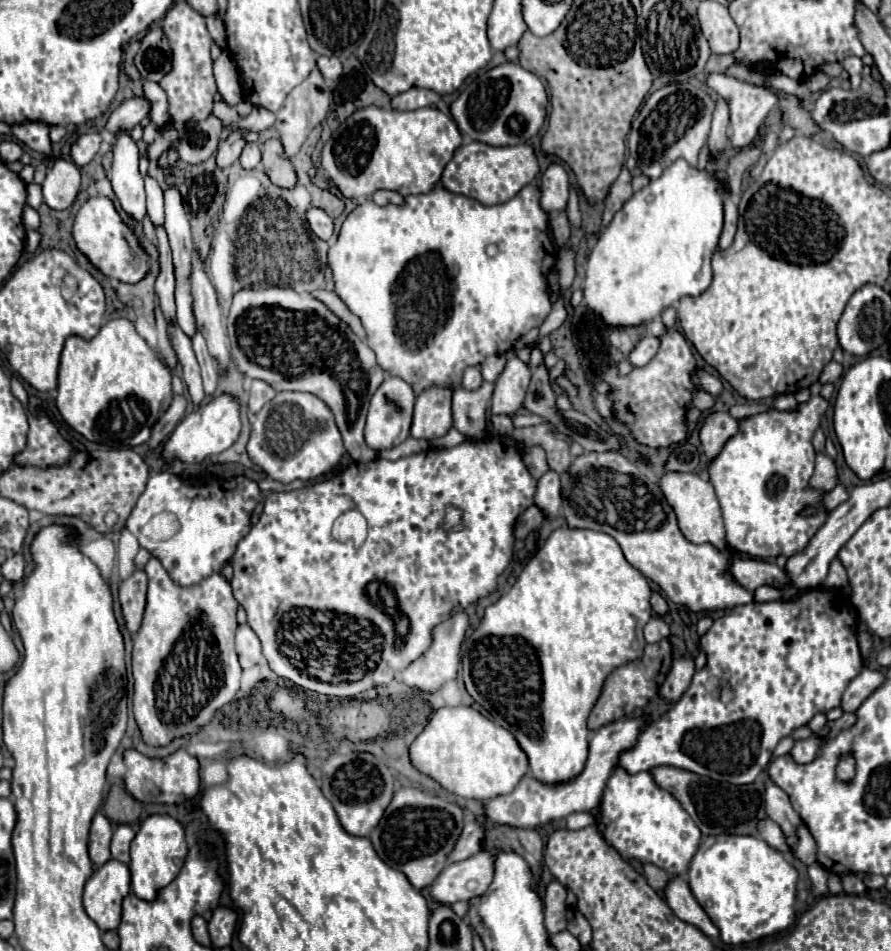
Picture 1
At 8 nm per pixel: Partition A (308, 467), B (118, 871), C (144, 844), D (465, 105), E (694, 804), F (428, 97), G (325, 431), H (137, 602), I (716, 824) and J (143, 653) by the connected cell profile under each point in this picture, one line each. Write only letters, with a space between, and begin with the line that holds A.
A G
B
C
D
E I
F
H
J

